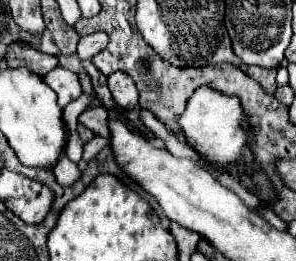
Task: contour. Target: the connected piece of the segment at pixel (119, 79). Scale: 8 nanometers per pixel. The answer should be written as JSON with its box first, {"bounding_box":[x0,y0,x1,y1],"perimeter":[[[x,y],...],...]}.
{"bounding_box":[108,72,138,110],"perimeter":[[[114,72],[108,76],[110,92],[118,106],[124,110],[134,110],[138,106],[138,90],[134,80],[126,72]]]}

